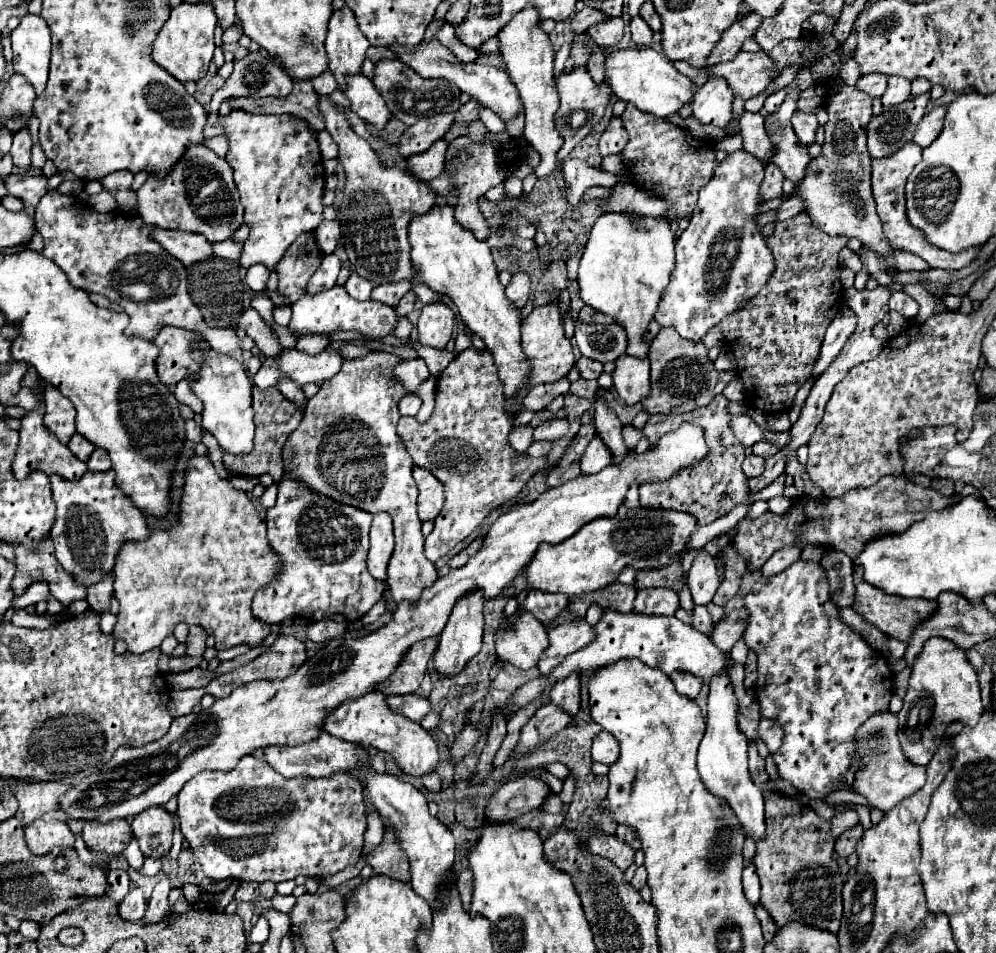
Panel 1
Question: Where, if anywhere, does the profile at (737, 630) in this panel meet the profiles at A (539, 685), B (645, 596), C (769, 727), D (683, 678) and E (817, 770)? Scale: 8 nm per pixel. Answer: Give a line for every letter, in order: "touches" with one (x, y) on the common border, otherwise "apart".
A: touches (717, 646)
B: apart
C: apart
D: apart
E: touches (747, 621)

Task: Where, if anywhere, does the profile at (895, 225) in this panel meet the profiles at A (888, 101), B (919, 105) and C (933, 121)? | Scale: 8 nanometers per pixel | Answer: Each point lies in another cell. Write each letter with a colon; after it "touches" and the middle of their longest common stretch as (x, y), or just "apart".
A: apart
B: touches (891, 154)
C: touches (917, 144)

